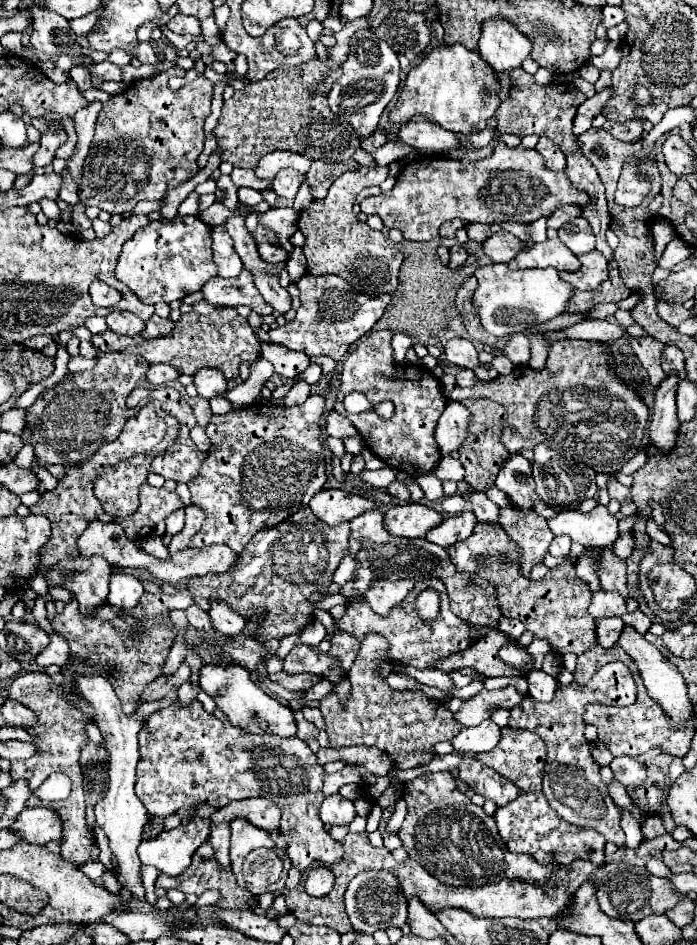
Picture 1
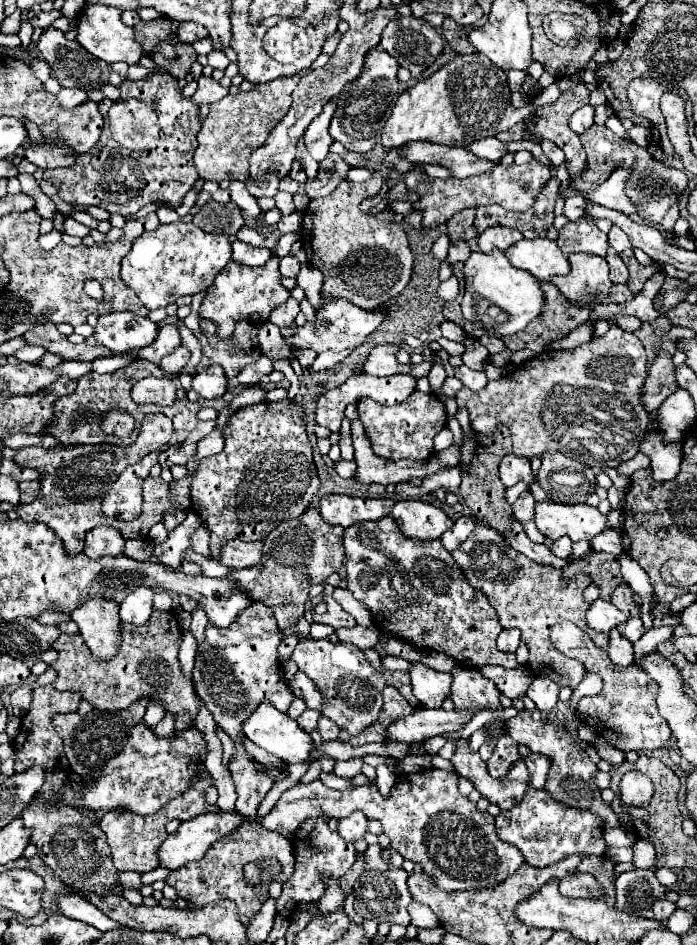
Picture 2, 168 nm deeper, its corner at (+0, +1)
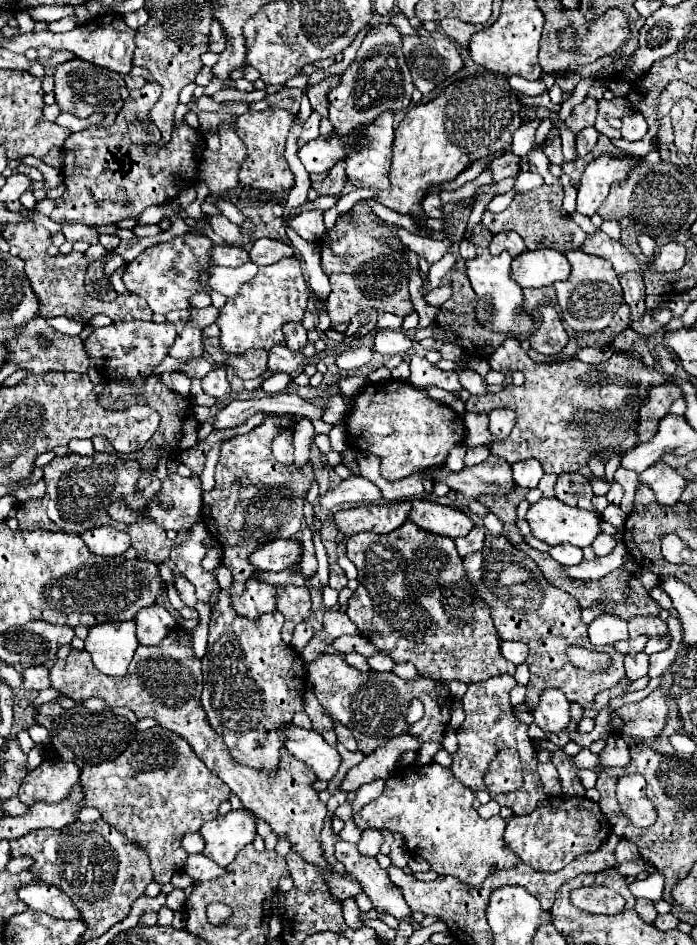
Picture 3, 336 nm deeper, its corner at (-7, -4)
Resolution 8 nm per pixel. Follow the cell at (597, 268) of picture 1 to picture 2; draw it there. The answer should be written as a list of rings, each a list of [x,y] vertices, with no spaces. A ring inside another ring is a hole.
[[[590,253],[568,255],[572,271],[564,277],[552,277],[550,281],[576,303],[586,303],[588,295],[608,295],[612,281],[608,279],[608,263],[604,257]]]

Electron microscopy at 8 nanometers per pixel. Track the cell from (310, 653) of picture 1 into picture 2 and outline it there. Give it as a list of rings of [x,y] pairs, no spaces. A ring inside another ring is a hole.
[[[302,637],[292,653],[292,661],[320,687],[322,695],[326,697],[322,715],[332,719],[338,727],[344,727],[350,735],[358,735],[378,719],[378,713],[382,709],[382,689],[388,685],[398,687],[406,701],[412,705],[418,703],[410,687],[410,675],[404,671],[374,671],[372,665],[364,659],[364,653],[352,643],[334,645],[328,639],[316,641],[312,637]]]

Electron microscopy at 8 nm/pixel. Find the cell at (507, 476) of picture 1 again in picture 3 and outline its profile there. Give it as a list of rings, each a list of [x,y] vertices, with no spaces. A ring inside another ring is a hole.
[[[535,458],[529,460],[521,460],[513,464],[513,478],[519,486],[523,488],[537,488],[539,480],[543,478],[543,468],[541,462]]]

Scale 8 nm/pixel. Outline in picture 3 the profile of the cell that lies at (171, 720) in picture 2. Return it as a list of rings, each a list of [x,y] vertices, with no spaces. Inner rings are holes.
[[[161,726],[139,732],[123,756],[83,768],[79,784],[85,790],[79,806],[97,808],[107,824],[139,842],[153,862],[153,880],[159,884],[167,884],[187,862],[181,838],[193,832],[193,826],[199,832],[205,822],[215,820],[219,804],[229,800],[231,792],[195,756],[187,740]]]

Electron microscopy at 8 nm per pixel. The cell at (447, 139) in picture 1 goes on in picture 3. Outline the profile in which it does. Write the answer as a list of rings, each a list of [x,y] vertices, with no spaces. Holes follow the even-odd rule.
[[[533,148],[527,156],[529,156],[529,166],[531,166],[531,170],[537,172],[539,176],[543,176],[545,184],[553,184],[553,186],[561,186],[561,188],[563,188],[561,178],[553,176],[553,174],[549,172],[549,158],[543,154],[541,148]]]

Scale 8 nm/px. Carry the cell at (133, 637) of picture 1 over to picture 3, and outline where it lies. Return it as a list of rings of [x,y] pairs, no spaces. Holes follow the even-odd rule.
[[[175,628],[159,646],[139,646],[137,652],[135,652],[135,658],[131,660],[131,666],[129,666],[129,674],[123,676],[123,678],[111,678],[111,676],[105,676],[101,674],[93,662],[91,662],[91,656],[87,652],[81,652],[81,650],[71,650],[71,654],[65,658],[65,660],[57,660],[55,666],[51,668],[51,686],[57,688],[63,696],[71,698],[71,700],[87,700],[87,698],[101,698],[105,700],[107,706],[115,708],[115,706],[121,706],[121,708],[129,708],[137,714],[137,718],[153,718],[159,726],[167,728],[167,730],[173,730],[173,732],[179,732],[181,738],[185,738],[191,748],[195,750],[195,754],[205,762],[205,766],[215,774],[219,776],[229,788],[231,792],[235,792],[243,806],[251,812],[255,812],[259,818],[263,818],[277,836],[285,836],[289,842],[291,842],[291,850],[297,852],[305,862],[313,864],[319,872],[323,872],[323,878],[331,890],[331,896],[335,896],[337,900],[345,900],[345,898],[355,898],[359,892],[361,892],[361,886],[359,882],[353,878],[353,876],[341,876],[333,870],[333,866],[325,860],[323,856],[323,848],[321,848],[321,828],[323,828],[323,820],[325,820],[325,804],[319,800],[317,796],[317,790],[313,788],[313,782],[317,780],[315,772],[311,772],[311,768],[307,768],[307,764],[303,764],[303,760],[291,756],[291,752],[287,752],[287,748],[281,748],[281,756],[279,756],[279,766],[277,766],[277,772],[275,772],[275,778],[273,776],[267,776],[265,772],[259,772],[255,768],[247,768],[239,762],[233,760],[233,756],[227,752],[227,746],[223,744],[223,738],[209,726],[209,720],[201,708],[201,690],[203,690],[203,674],[201,674],[201,660],[195,656],[193,652],[193,642],[191,642],[191,634],[185,632],[183,628]]]

